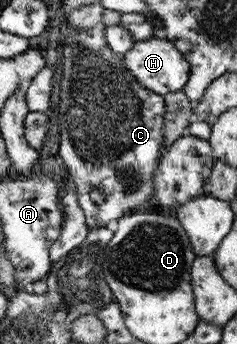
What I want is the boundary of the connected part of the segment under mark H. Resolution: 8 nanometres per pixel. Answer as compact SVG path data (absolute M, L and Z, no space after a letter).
M153 36L135 42L121 57L141 85L149 87L157 95L165 96L169 92L181 90L188 83L191 74L190 62L164 37Z

